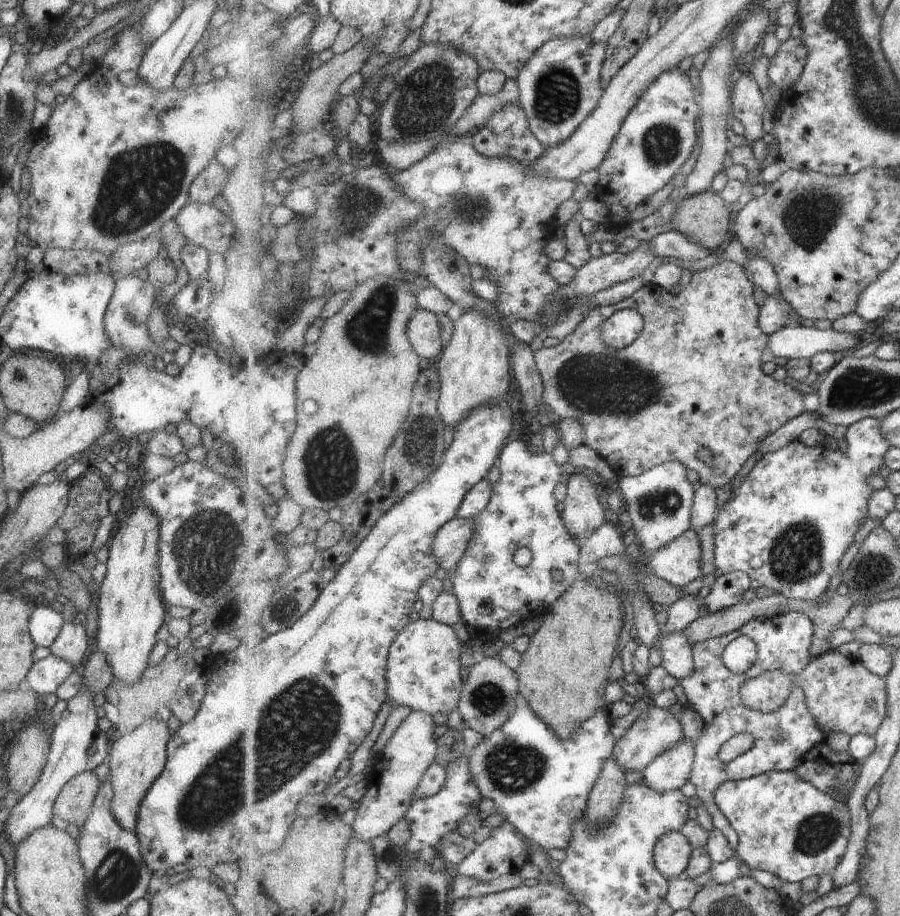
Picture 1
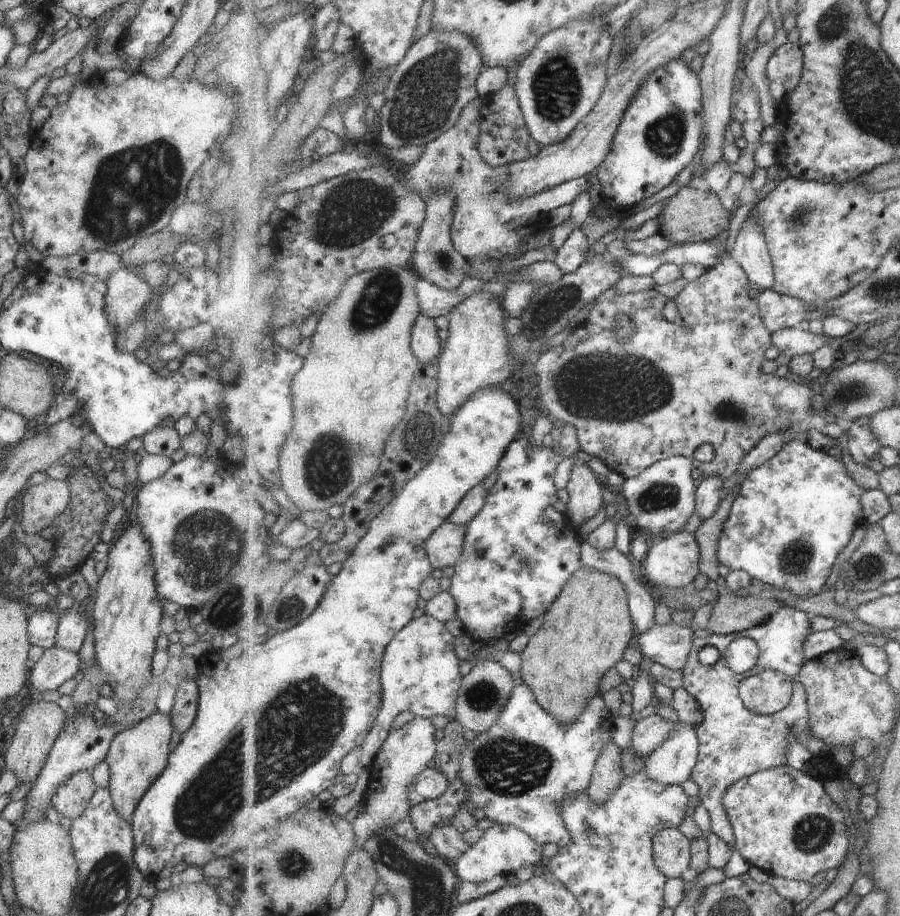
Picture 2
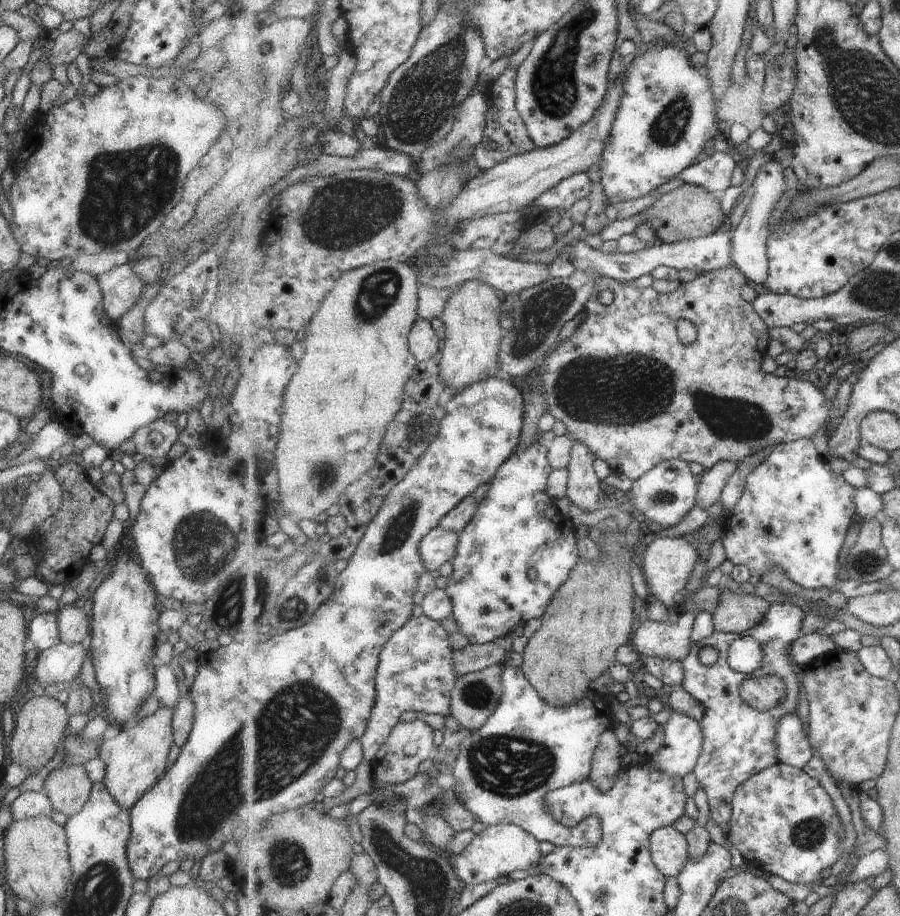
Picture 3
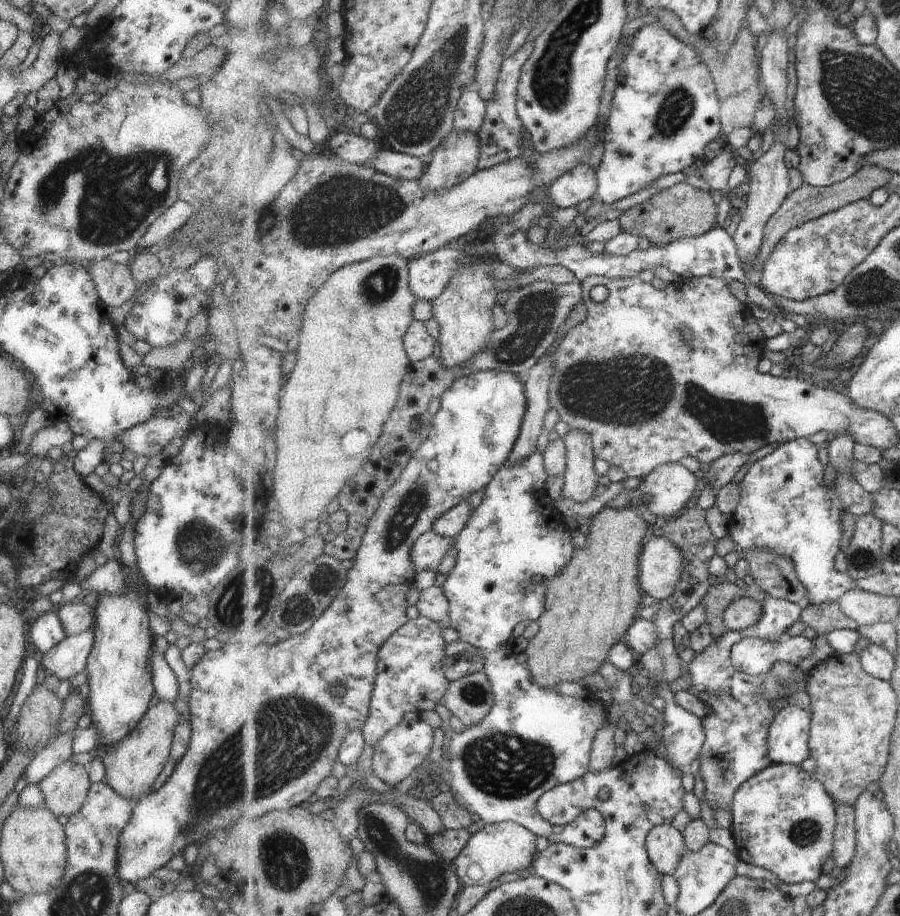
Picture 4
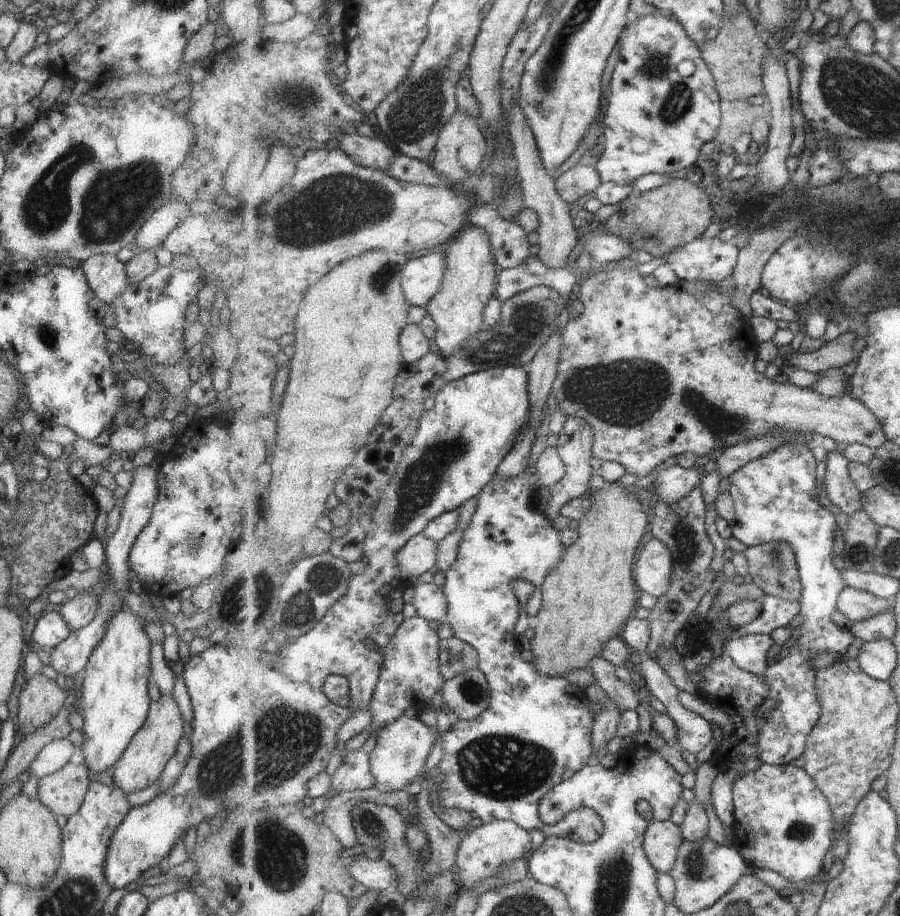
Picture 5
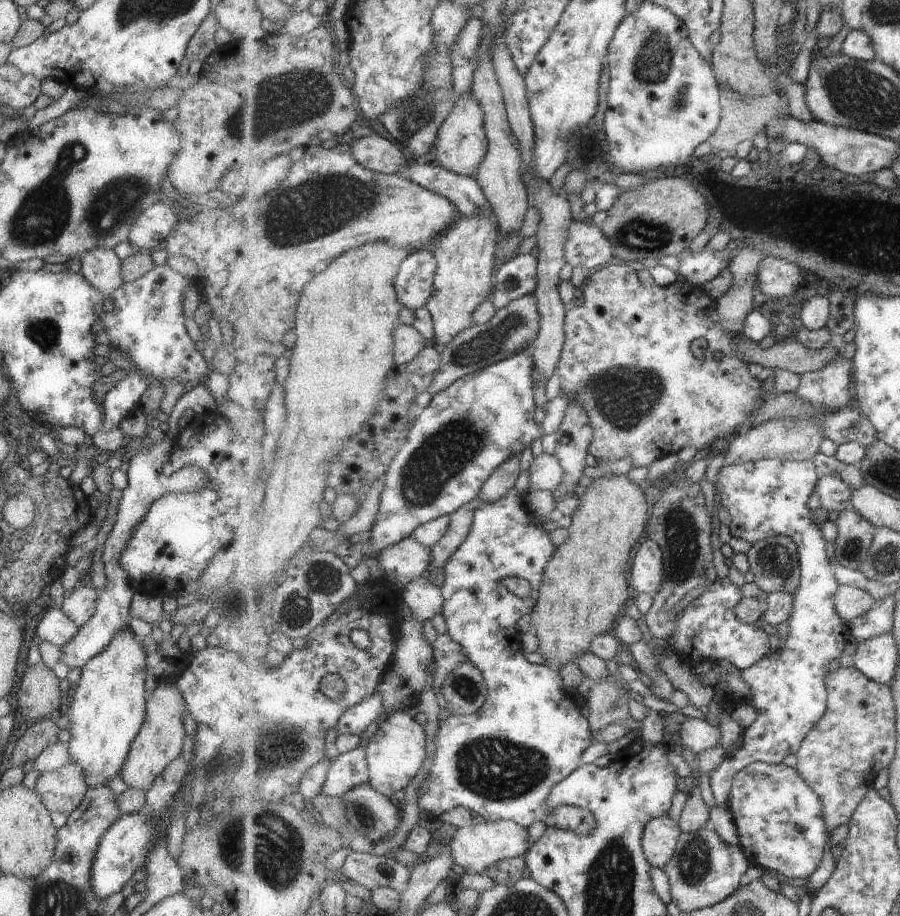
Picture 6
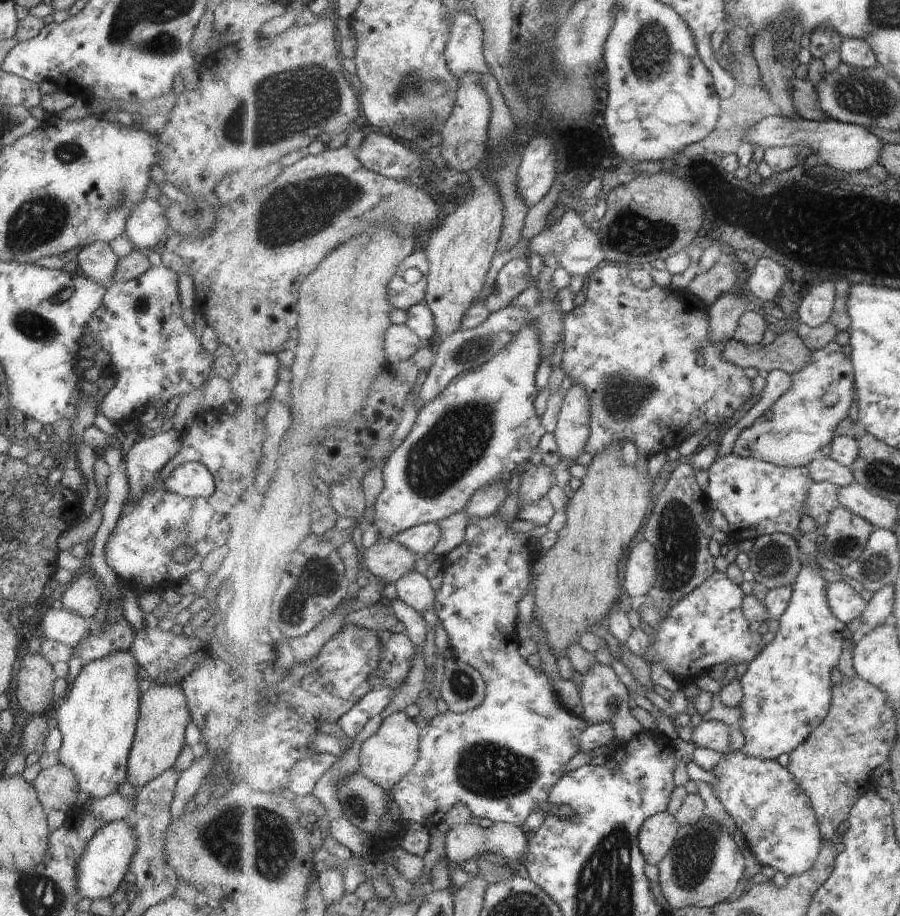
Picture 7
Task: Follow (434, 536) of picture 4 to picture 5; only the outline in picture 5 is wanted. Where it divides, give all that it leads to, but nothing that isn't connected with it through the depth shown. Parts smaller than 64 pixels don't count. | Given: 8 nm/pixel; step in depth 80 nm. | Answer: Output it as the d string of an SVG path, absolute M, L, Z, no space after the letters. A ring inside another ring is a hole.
M421 533L414 536L397 554L398 565L405 581L415 585L416 578L437 569L439 543Z

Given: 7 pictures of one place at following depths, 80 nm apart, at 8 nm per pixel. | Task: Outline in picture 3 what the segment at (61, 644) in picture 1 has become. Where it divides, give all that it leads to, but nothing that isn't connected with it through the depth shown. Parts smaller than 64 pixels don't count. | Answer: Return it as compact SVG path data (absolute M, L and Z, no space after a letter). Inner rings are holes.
M61 605L56 613L60 642L81 642L90 633L90 623L83 608Z

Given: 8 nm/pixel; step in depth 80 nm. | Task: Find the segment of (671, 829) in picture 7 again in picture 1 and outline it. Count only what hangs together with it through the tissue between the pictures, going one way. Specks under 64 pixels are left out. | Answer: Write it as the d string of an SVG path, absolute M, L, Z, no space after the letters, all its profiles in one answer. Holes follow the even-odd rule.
M681 831L667 832L655 846L656 867L667 879L686 873L690 865L693 847Z

